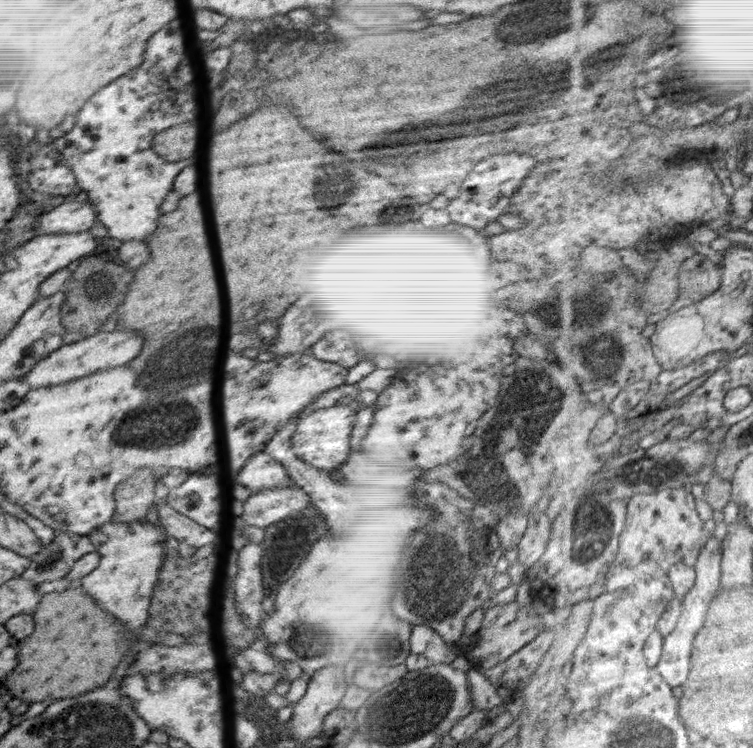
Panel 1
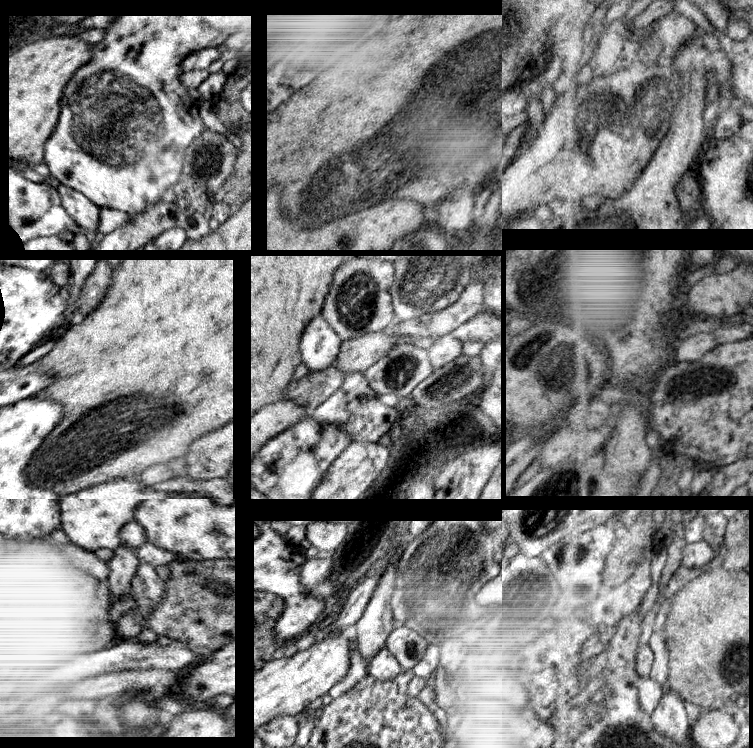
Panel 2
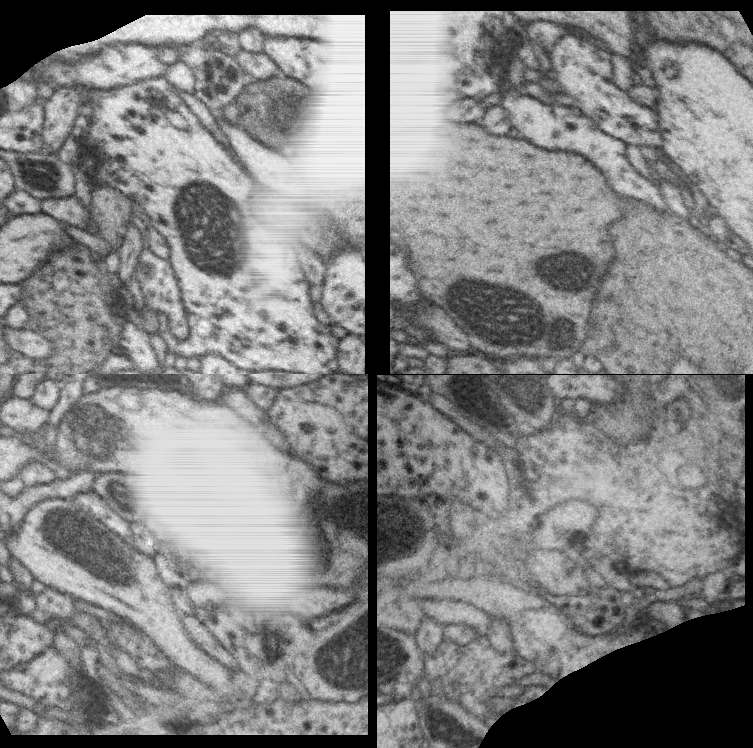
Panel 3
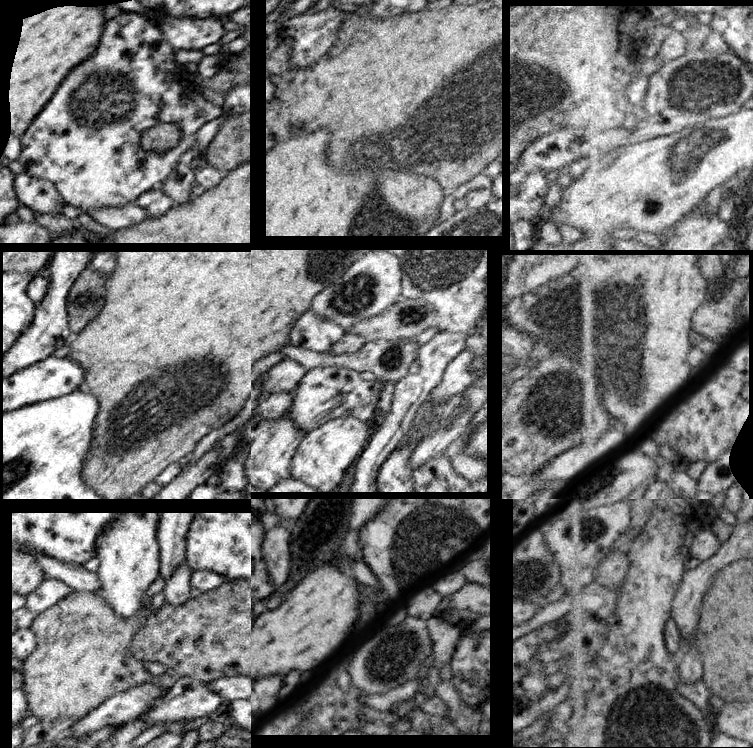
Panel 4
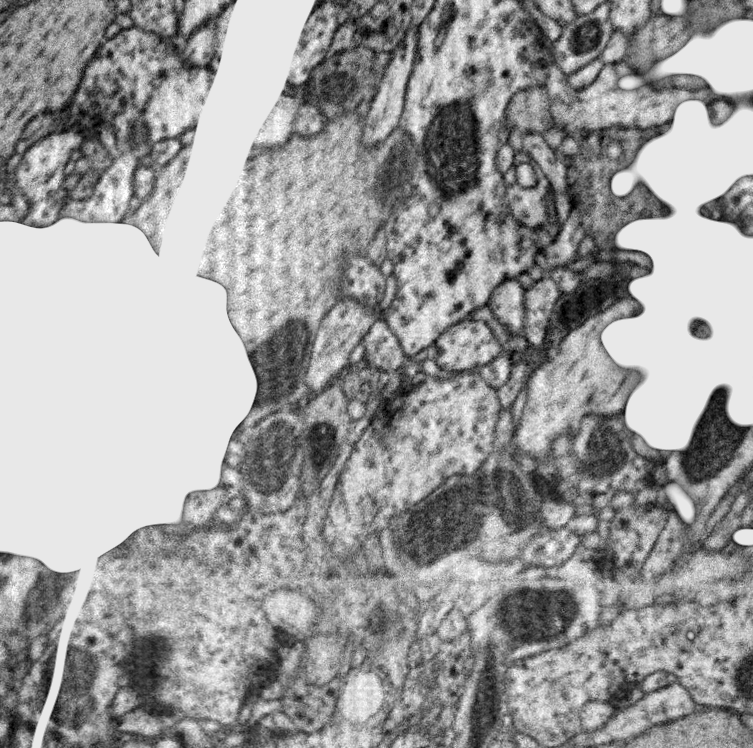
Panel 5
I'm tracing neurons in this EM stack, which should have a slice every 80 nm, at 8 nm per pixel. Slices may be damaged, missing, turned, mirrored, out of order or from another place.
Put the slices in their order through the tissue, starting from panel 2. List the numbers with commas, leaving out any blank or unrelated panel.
2, 4, 1, 5, 3

